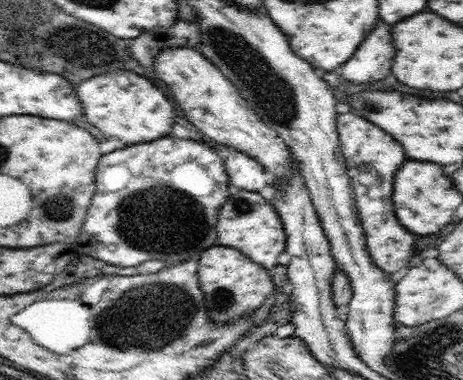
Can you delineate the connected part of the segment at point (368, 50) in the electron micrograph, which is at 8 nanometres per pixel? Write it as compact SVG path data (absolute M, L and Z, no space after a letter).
M378 24L366 42L358 46L354 56L339 68L340 75L354 84L368 84L382 80L390 74L392 58L394 58L394 44L386 24Z

